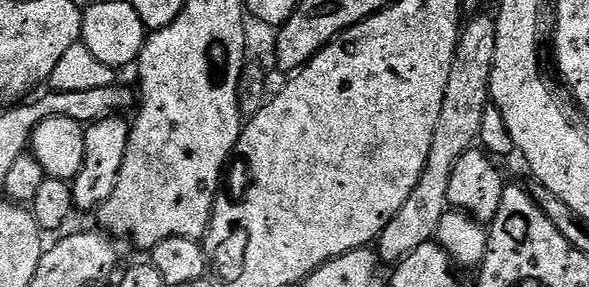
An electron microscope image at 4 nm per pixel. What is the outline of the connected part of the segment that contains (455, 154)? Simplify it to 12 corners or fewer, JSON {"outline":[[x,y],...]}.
{"outline":[[496,18],[460,30],[418,187],[374,248],[395,266],[435,238],[450,175],[490,109]]}

